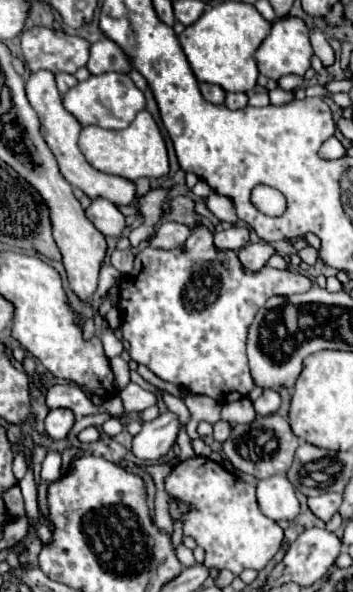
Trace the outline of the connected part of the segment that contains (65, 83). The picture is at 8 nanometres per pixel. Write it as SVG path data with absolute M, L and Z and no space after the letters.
M54 73L54 79L56 79L56 87L58 87L58 91L64 95L70 87L74 87L78 81L76 81L76 77L74 75L70 75L70 73Z

